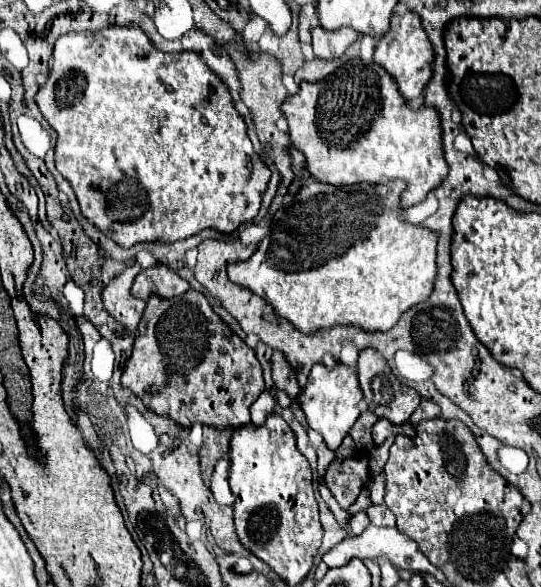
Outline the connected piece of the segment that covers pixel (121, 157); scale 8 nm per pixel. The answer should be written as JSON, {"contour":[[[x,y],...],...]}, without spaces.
{"contour":[[[110,27],[110,29],[100,29],[96,33],[68,33],[68,35],[62,35],[54,45],[54,63],[52,63],[48,81],[36,93],[36,105],[40,107],[40,113],[58,135],[56,151],[54,151],[56,169],[72,185],[76,199],[80,203],[82,215],[98,231],[102,231],[122,247],[132,247],[136,243],[154,243],[154,241],[174,243],[180,239],[188,239],[190,235],[196,235],[204,229],[214,229],[226,235],[236,231],[242,223],[252,221],[258,215],[262,193],[266,191],[270,181],[270,169],[254,153],[252,143],[246,135],[246,125],[242,117],[234,111],[228,89],[202,63],[202,59],[196,53],[166,55],[148,41],[148,37],[140,31],[140,27]]]}

